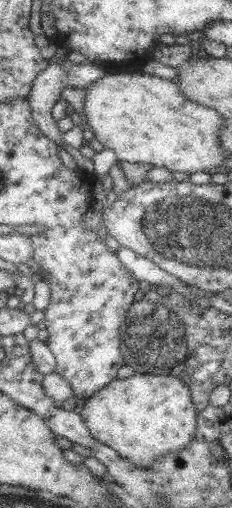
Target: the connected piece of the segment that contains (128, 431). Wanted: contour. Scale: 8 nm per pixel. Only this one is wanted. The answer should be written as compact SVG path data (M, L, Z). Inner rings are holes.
M137 372L130 377L112 381L106 388L88 399L81 410L86 426L100 444L112 446L112 449L119 451L122 458L128 458L132 464L140 468L154 466L156 460L164 458L166 454L186 450L199 433L199 412L193 401L190 386L180 378Z

